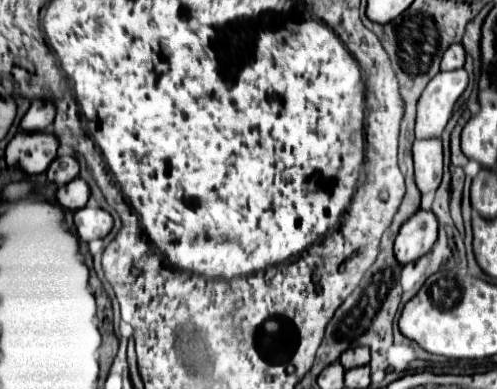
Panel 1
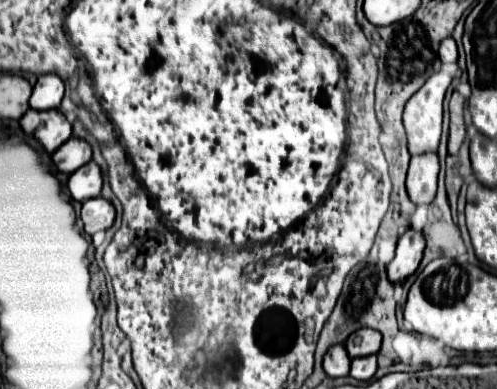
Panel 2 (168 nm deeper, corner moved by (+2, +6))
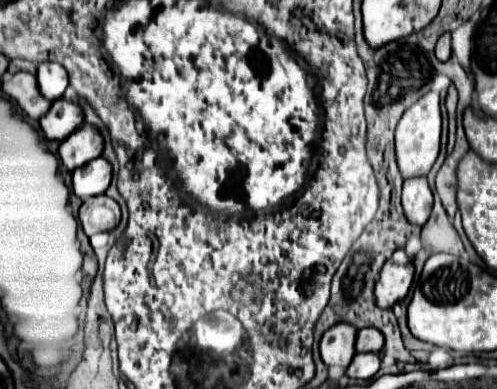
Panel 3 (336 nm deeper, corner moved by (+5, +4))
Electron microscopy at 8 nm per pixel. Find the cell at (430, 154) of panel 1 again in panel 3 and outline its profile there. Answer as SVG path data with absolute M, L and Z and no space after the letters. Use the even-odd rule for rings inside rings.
M406 179L402 189L402 207L410 223L424 225L432 211L432 191L428 179Z

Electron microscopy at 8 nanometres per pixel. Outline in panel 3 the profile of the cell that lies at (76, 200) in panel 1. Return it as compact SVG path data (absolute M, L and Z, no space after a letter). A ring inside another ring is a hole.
M98 157L72 173L72 191L76 197L84 201L88 197L102 195L108 189L110 179L112 179L110 163Z

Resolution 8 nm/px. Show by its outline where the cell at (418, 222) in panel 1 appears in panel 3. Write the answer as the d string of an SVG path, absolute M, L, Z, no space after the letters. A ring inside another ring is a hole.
M396 249L394 255L384 263L374 295L380 307L392 307L402 301L414 279L414 263L404 249Z

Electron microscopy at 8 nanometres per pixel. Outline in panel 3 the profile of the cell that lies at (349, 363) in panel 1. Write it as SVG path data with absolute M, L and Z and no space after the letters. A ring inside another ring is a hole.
M366 327L356 335L356 353L380 353L384 347L384 337L378 329Z

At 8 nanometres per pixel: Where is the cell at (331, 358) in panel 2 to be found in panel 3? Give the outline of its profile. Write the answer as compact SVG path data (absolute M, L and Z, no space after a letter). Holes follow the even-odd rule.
M338 323L324 333L320 341L320 355L322 361L332 367L338 365L346 369L354 357L354 339L356 339L356 329L346 323Z

